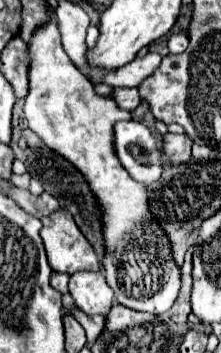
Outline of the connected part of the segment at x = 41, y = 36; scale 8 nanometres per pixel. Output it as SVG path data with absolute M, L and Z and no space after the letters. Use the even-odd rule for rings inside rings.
M52 18L48 24L38 28L28 46L30 46L30 50L28 50L28 54L30 54L30 70L28 70L28 74L30 74L30 94L26 98L24 114L28 118L30 130L36 132L42 138L42 142L48 148L52 148L52 152L56 152L64 160L72 162L72 166L76 166L76 170L80 174L84 174L84 180L88 182L88 188L92 190L92 194L96 194L96 204L100 206L100 222L104 222L106 252L104 252L104 258L102 258L102 268L104 268L104 276L106 276L108 286L114 290L116 300L126 308L140 310L140 312L152 312L152 314L160 314L160 312L170 310L172 302L178 298L178 292L180 292L181 272L173 260L170 242L164 230L158 223L150 222L152 214L148 214L148 186L130 178L130 174L124 170L124 166L120 166L120 160L116 158L116 150L114 150L114 134L112 134L114 124L120 122L120 120L132 120L132 112L120 110L112 98L102 98L94 92L92 82L74 66L74 62L64 52L56 18ZM132 240L144 240L146 244L150 244L148 252L150 254L155 252L157 258L156 260L148 260L148 262L156 264L156 266L152 266L154 270L158 270L158 266L162 266L162 278L158 282L158 292L152 294L150 298L138 298L136 300L136 298L128 296L118 284L118 278L122 276L122 270L116 266L116 256L124 254L128 242L132 242Z

